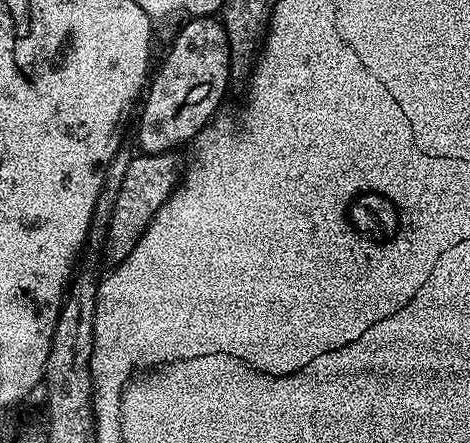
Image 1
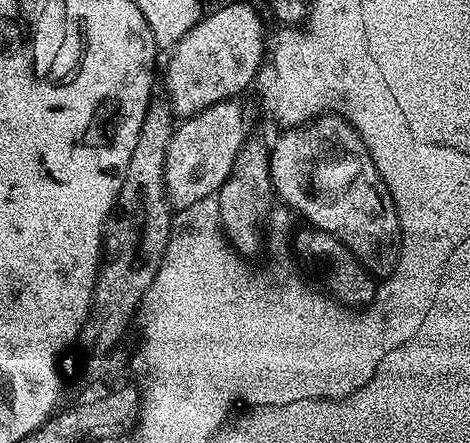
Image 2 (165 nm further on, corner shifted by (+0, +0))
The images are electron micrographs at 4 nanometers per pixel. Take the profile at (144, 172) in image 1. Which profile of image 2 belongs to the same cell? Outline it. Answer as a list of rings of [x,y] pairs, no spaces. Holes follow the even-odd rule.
[[[235,99],[223,100],[206,110],[202,110],[196,116],[187,117],[175,129],[173,137],[170,138],[169,148],[165,152],[165,194],[168,203],[173,209],[188,208],[199,200],[215,197],[220,187],[230,176],[230,170],[234,164],[234,158],[238,150],[242,150],[244,141],[249,139],[248,120],[244,117],[242,109],[236,105]]]

